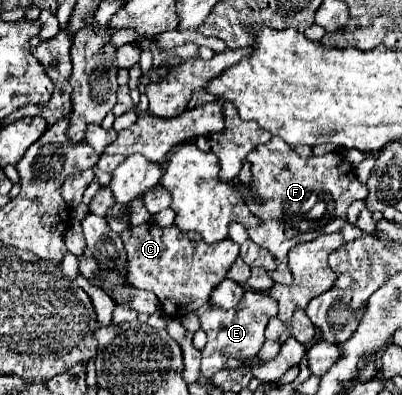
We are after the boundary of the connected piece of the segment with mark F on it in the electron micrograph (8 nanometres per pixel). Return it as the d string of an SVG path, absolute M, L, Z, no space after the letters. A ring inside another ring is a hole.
M271 137L269 143L257 145L247 160L251 163L253 185L257 197L249 199L249 209L261 219L259 227L249 229L249 237L267 249L277 261L287 261L293 245L313 241L325 233L337 233L347 221L347 209L353 201L367 197L367 187L359 183L351 163L341 153L323 157L299 157L293 147L281 137ZM257 161L265 161L261 167Z

